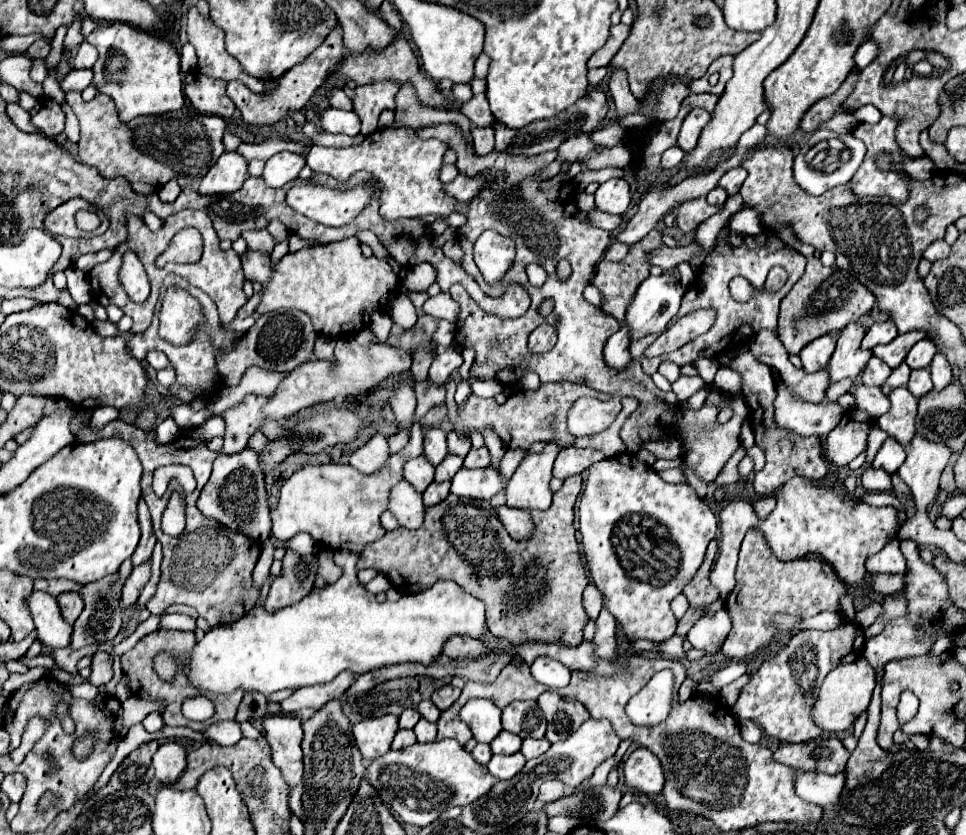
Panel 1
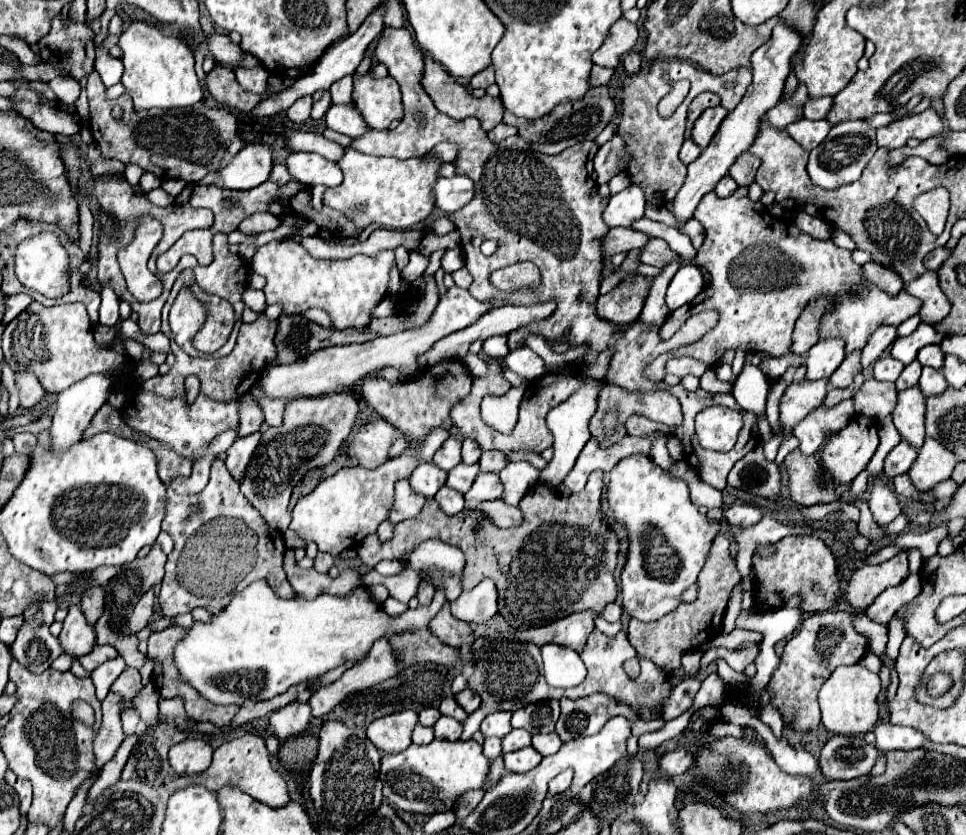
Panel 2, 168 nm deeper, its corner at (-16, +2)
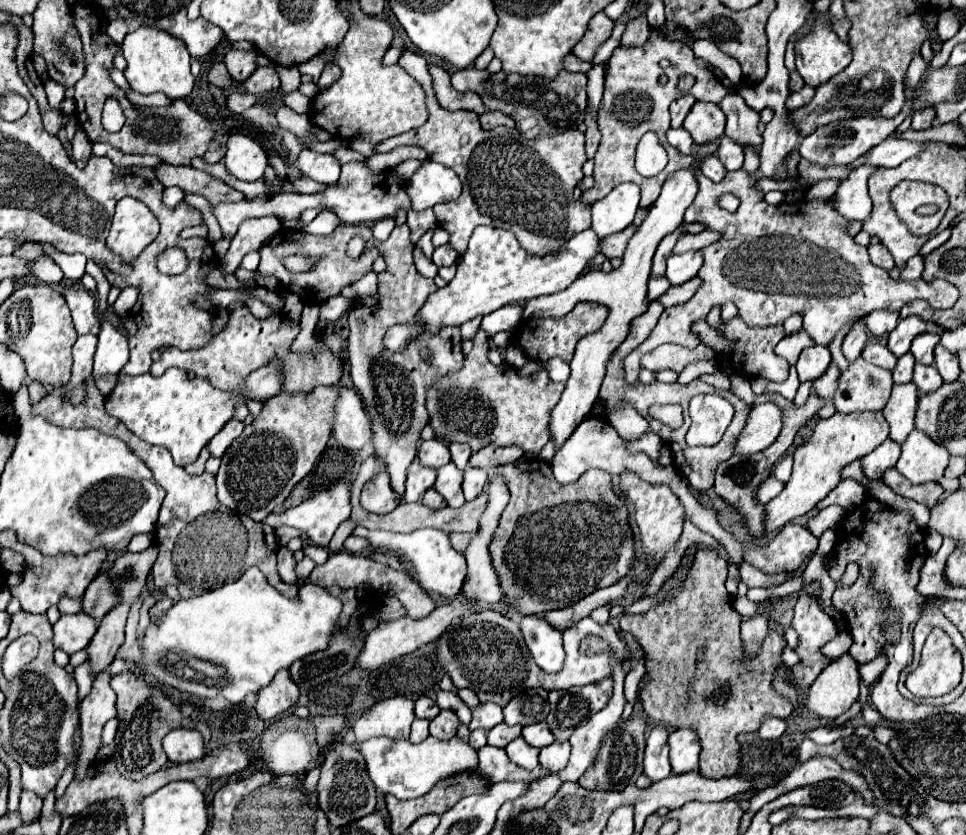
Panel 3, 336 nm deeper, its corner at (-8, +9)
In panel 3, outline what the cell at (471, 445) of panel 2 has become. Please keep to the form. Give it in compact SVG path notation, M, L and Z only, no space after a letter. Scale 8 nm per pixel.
M450 443L450 453L452 453L452 461L458 469L466 469L468 467L468 459L470 459L470 447L466 443Z

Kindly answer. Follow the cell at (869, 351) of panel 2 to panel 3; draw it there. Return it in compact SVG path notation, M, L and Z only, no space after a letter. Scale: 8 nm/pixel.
M856 321L854 329L846 335L844 343L842 343L842 353L844 357L852 363L852 359L858 359L862 355L862 349L864 349L864 343L866 343L866 325L864 321Z

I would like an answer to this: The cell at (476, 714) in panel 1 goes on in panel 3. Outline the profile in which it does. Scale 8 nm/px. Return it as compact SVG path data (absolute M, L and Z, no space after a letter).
M480 703L474 711L472 711L472 721L470 721L470 731L482 727L482 729L492 729L498 723L504 721L502 715L502 707L496 703Z

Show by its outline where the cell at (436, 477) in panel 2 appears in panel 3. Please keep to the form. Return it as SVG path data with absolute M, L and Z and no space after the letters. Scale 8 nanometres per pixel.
M414 459L412 465L408 467L404 501L406 501L406 503L420 501L420 497L434 485L434 481L436 481L436 471L424 467L418 459Z

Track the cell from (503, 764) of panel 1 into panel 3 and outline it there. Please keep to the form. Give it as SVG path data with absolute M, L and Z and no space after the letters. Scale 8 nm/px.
M522 737L514 739L512 743L508 743L506 745L506 753L516 765L520 765L524 769L536 769L540 765L538 763L538 749L532 749Z

